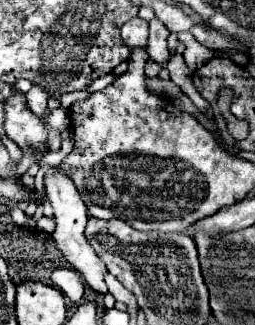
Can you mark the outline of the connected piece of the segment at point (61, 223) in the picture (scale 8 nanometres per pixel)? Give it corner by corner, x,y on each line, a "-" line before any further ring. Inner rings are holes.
56,167
48,169
44,175
44,185
46,185
46,197
54,209
54,217
56,217
56,231
52,233
52,239
56,241
56,247
60,249
60,253
66,257
66,261
82,273
84,281
100,295
108,293
108,285
104,281
106,275
106,265
104,261
100,261
100,257
96,255
96,251
92,249
92,245
88,243
84,229
86,229
86,221
88,221
88,211
86,205
82,201
82,197
78,195
74,183
70,179
64,179
64,175
56,177

